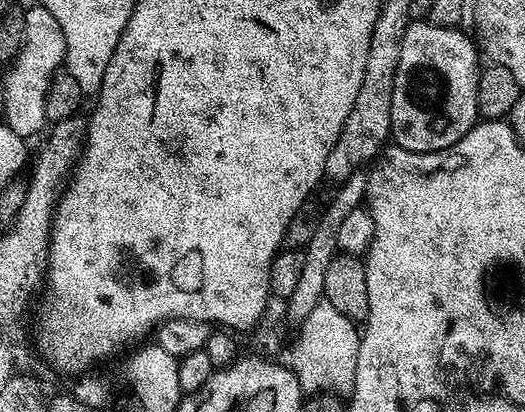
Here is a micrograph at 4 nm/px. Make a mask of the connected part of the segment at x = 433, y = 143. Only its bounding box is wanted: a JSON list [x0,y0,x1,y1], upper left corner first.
[390,20,482,152]

